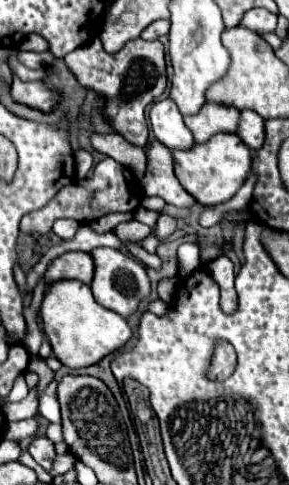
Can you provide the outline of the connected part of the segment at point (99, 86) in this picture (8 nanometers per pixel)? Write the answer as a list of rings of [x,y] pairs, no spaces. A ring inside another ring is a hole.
[[[136,39],[128,41],[118,53],[108,55],[102,51],[100,41],[90,41],[68,53],[64,57],[64,63],[82,87],[92,89],[94,93],[104,97],[104,119],[112,125],[112,129],[132,145],[145,147],[150,131],[144,111],[166,89],[166,65],[162,43]]]

